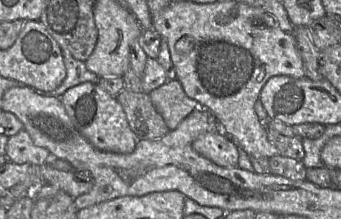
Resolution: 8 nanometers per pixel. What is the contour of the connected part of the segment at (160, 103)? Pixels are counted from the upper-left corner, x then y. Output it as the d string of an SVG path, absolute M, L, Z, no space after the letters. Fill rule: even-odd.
M177 79L168 80L152 90L149 97L170 131L177 128L184 118L199 107L196 100L186 95Z

